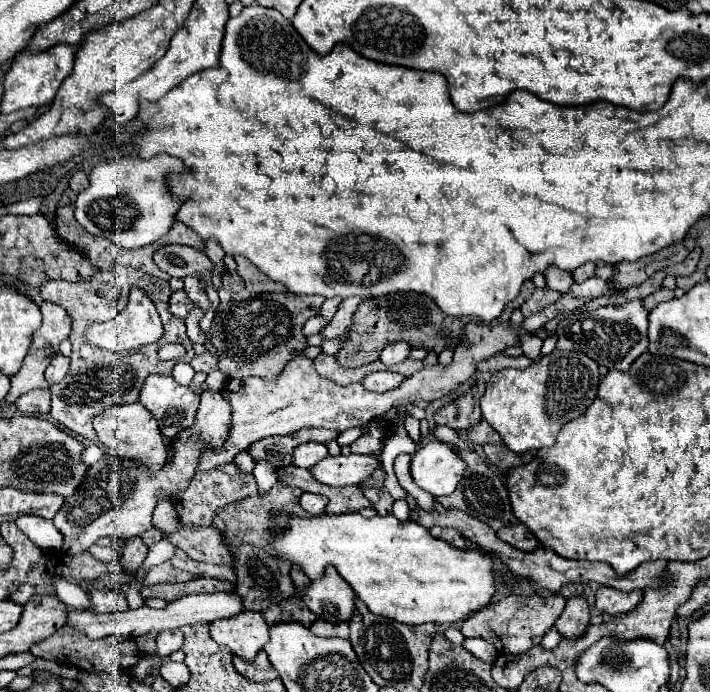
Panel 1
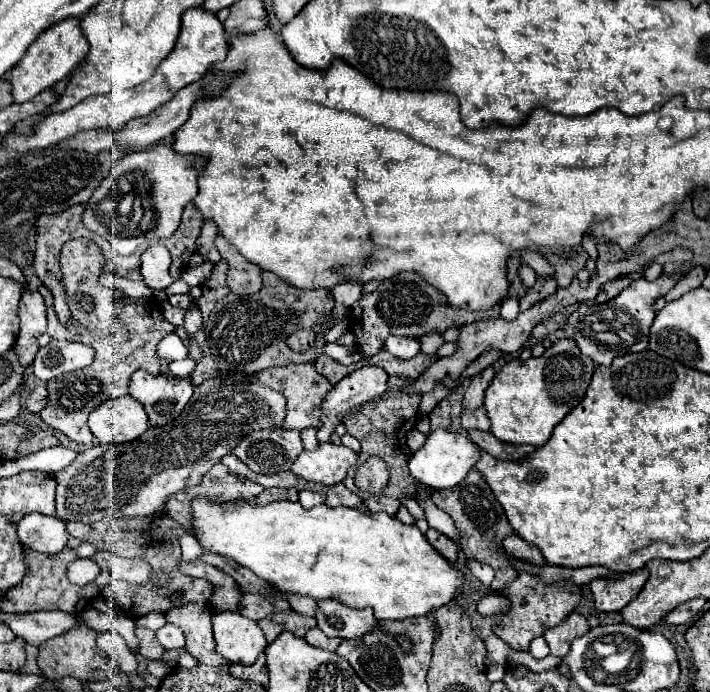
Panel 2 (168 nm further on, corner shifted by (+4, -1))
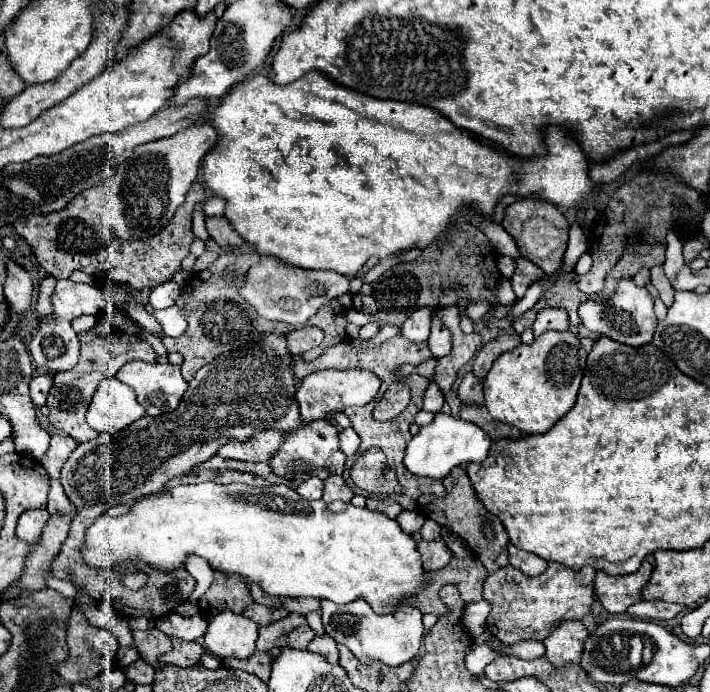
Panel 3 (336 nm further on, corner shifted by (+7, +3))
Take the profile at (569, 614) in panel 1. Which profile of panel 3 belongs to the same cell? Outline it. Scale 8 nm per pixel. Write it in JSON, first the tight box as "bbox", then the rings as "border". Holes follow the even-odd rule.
{"bbox":[542,620,588,666],"border":[[[564,620],[542,642],[546,646],[546,658],[556,666],[564,666],[566,662],[580,662],[586,638],[588,630],[580,620]]]}

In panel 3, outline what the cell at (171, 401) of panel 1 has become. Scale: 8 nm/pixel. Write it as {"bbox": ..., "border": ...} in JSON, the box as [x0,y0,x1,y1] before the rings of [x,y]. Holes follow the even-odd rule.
{"bbox":[116,360,188,416],"border":[[[132,360],[124,364],[116,376],[120,382],[134,388],[138,402],[146,408],[148,416],[158,416],[176,410],[188,384],[180,374],[180,366],[148,364]]]}

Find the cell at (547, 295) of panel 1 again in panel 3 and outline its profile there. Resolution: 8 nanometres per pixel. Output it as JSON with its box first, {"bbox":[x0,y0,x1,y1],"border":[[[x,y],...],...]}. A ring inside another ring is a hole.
{"bbox":[510,258,544,298],"border":[[[518,258],[518,260],[516,260],[516,272],[514,272],[514,276],[512,276],[510,282],[512,282],[512,288],[514,288],[516,296],[522,298],[524,292],[528,290],[528,286],[530,286],[532,282],[540,280],[540,278],[544,278],[544,272],[542,272],[536,264],[532,264],[532,262],[526,260],[526,258]]]}

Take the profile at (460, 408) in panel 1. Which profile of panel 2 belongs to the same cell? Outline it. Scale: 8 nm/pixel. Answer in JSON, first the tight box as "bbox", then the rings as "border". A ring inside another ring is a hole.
{"bbox":[463,366,495,408],"border":[[[489,366],[483,372],[479,372],[475,378],[471,378],[471,382],[465,390],[465,398],[463,398],[465,408],[481,408],[483,406],[483,394],[485,394],[487,386],[491,384],[493,376],[495,376],[495,368]]]}

